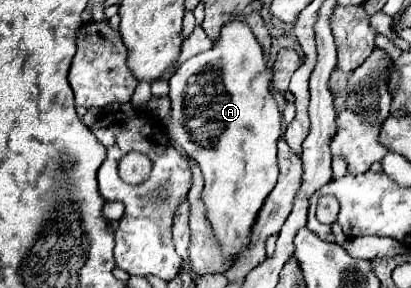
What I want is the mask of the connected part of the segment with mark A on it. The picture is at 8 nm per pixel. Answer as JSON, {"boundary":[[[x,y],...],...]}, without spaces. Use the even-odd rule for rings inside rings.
{"boundary":[[[231,19],[223,25],[219,39],[211,49],[187,59],[169,81],[169,99],[171,99],[171,117],[165,123],[169,137],[173,137],[187,155],[197,161],[205,177],[203,201],[207,207],[207,219],[215,229],[215,237],[223,247],[223,255],[237,259],[239,251],[247,247],[251,225],[255,223],[255,213],[263,207],[265,197],[277,183],[277,141],[283,137],[283,121],[275,97],[271,93],[275,69],[267,63],[267,57],[257,43],[253,31],[239,19]],[[209,69],[219,69],[219,83],[209,83],[197,95],[189,95],[187,87],[191,75],[209,73]]]}

